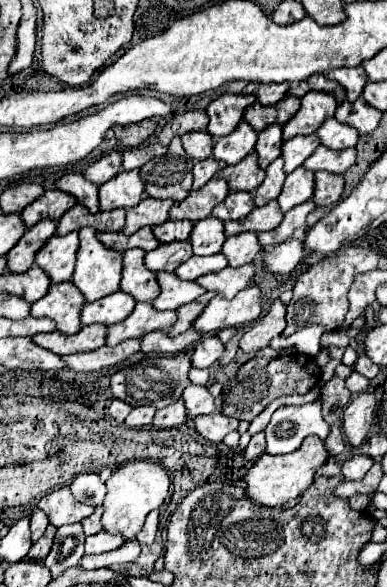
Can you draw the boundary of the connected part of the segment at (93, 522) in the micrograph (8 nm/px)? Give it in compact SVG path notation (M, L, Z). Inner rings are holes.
M99 505L89 519L81 521L81 525L85 529L85 535L93 535L93 533L99 533L103 529L103 525L101 525L101 511L103 511L103 507Z

